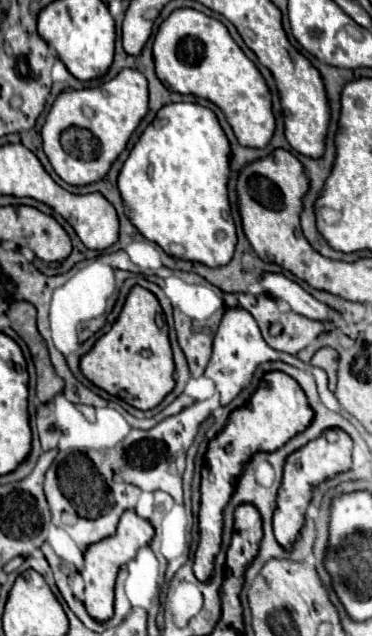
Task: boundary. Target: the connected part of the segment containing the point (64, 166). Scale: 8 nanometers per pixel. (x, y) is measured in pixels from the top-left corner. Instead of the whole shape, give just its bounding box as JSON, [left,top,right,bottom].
[42,69,148,187]

